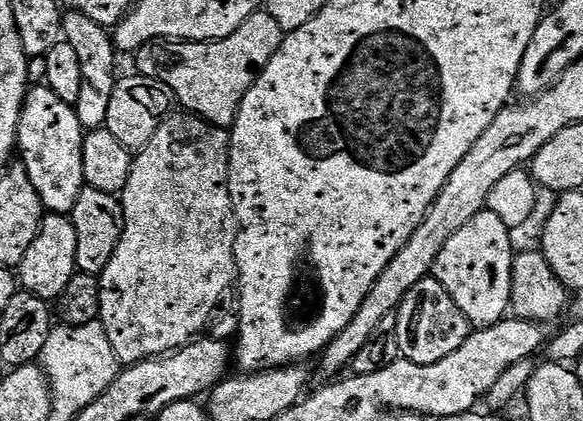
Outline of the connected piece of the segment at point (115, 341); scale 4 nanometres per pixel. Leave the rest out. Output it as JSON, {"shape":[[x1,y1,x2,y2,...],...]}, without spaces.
{"shape":[[192,113,170,114,163,125,147,141,147,145,136,152,131,169,131,177,127,179,127,185,119,196,121,208,125,214,123,233,119,237,119,245,115,245,115,257,107,261,107,269,99,276,101,284,101,312,99,321,104,325,107,337,111,341,111,349,115,349,117,362,121,365,142,363,144,359,155,359,162,355,168,355,178,351,180,347,186,347,202,334,201,331,209,323,217,302,229,291,229,286,234,286,238,278,237,258,235,257,235,241,237,240,238,222,233,210,233,188,229,186,229,137,230,132,224,127,216,127,205,119,201,119]]}

